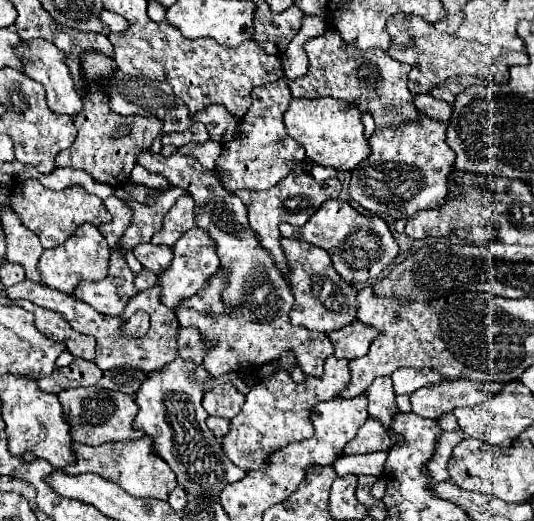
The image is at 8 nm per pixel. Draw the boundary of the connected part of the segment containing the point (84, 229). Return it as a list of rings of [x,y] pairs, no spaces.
[[[81,225],[77,231],[59,247],[45,249],[41,259],[39,259],[39,275],[45,285],[73,295],[73,289],[81,281],[99,281],[105,277],[109,265],[109,251],[107,251],[107,241],[101,237],[99,229],[95,225]]]

